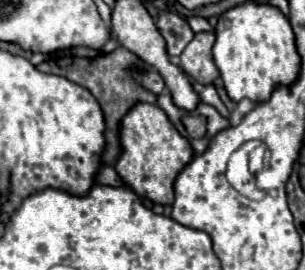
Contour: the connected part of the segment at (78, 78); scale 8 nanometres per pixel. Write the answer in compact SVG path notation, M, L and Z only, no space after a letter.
M114 50L110 54L102 54L96 58L78 58L78 56L64 56L64 58L52 58L46 60L42 64L38 64L40 72L48 72L48 74L58 74L68 78L70 82L86 88L92 92L92 96L98 100L102 114L104 114L104 122L106 122L106 130L104 130L104 152L102 152L102 164L114 164L120 156L120 142L118 142L118 128L120 128L120 118L136 104L136 102L156 102L156 94L148 92L146 88L142 88L140 84L136 84L136 80L132 80L130 74L130 64L142 66L144 70L150 70L146 64L142 64L132 52L128 50Z

